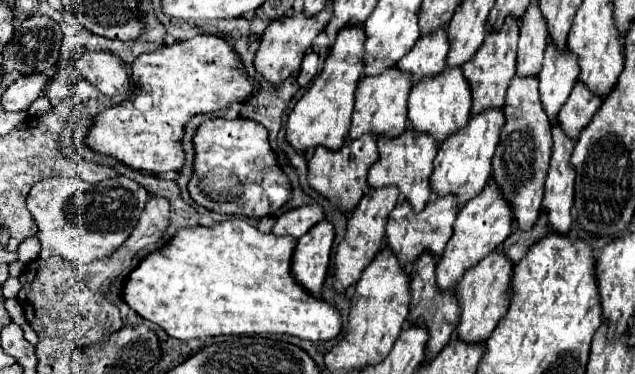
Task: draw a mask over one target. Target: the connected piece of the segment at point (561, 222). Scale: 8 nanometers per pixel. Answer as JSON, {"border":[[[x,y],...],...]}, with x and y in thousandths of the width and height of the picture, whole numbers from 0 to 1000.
{"border":[[[880,326],[868,337],[871,353],[871,412],[865,433],[865,460],[858,481],[855,561],[865,567],[865,604],[874,620],[899,615],[899,540],[906,524],[906,449],[899,449],[899,406],[906,374],[899,374]]]}

